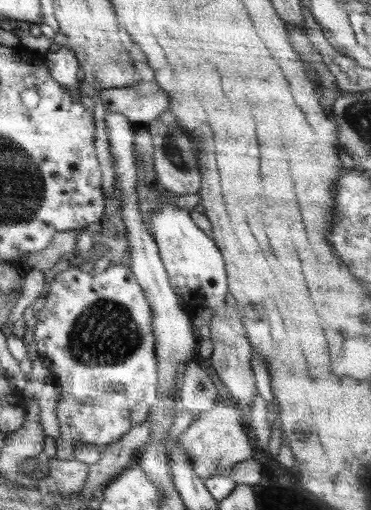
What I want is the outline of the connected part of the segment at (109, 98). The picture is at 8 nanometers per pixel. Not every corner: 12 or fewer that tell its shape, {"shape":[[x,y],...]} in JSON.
{"shape":[[156,83],[102,89],[106,111],[147,124],[168,111]]}

